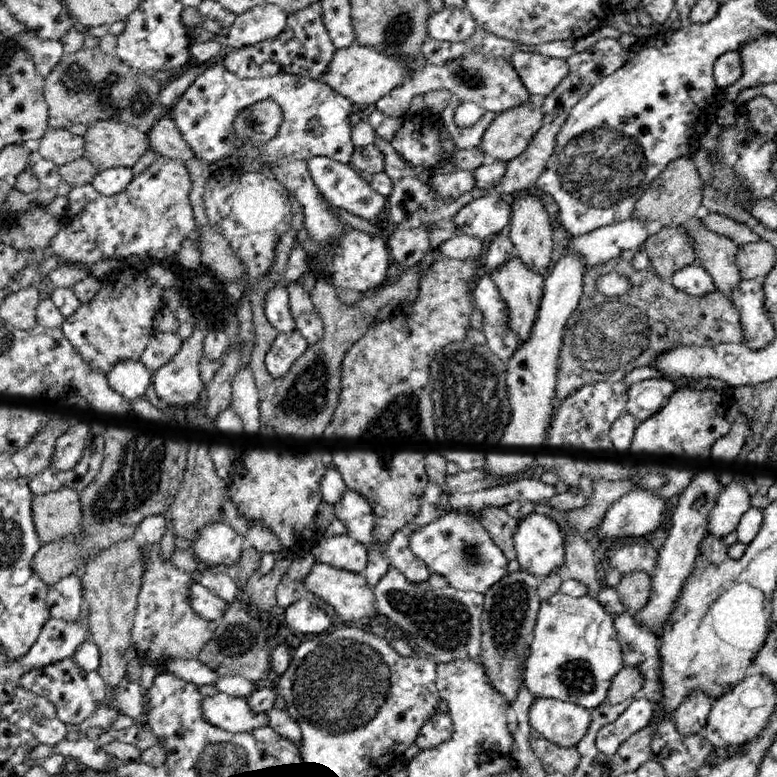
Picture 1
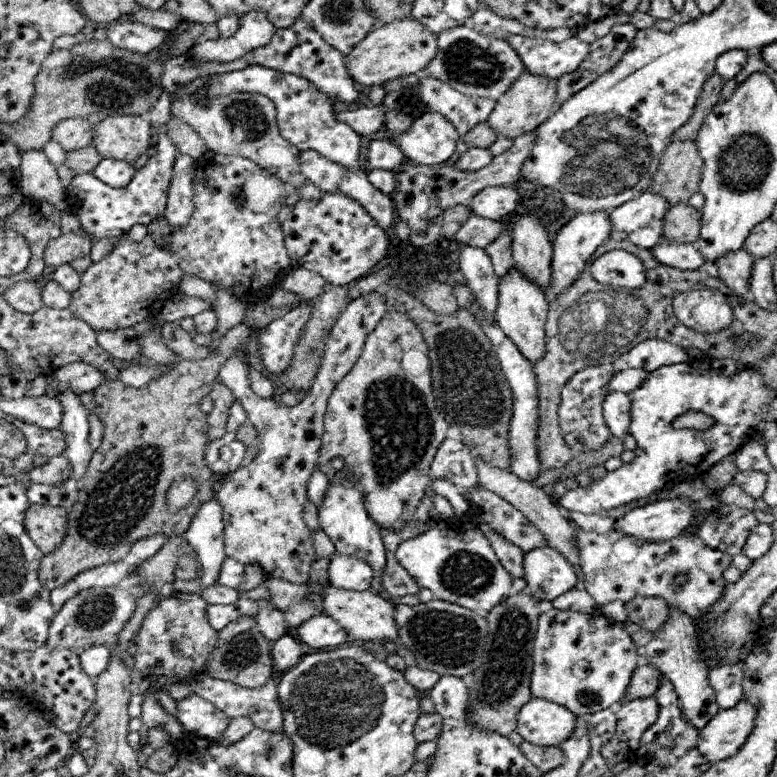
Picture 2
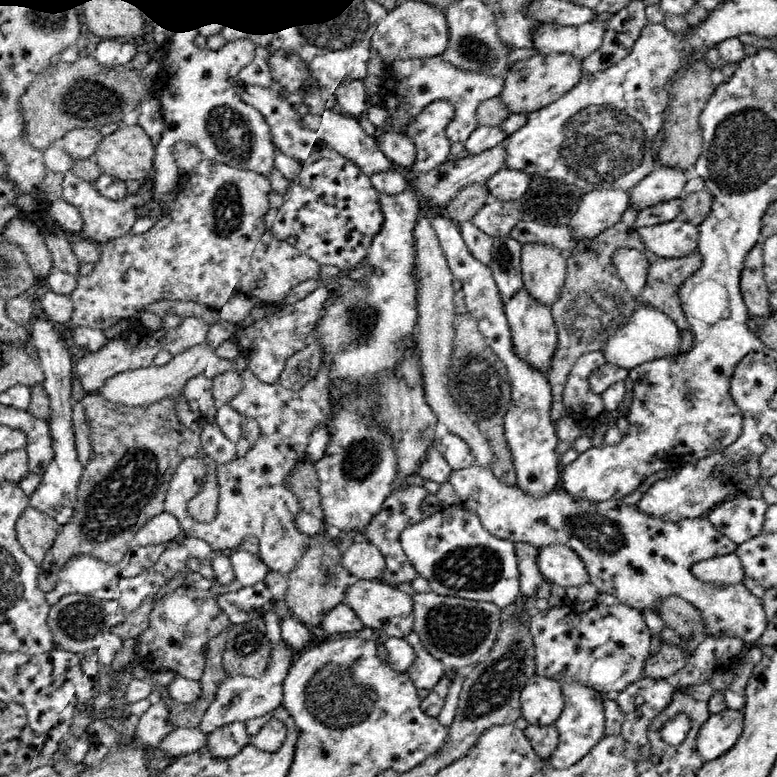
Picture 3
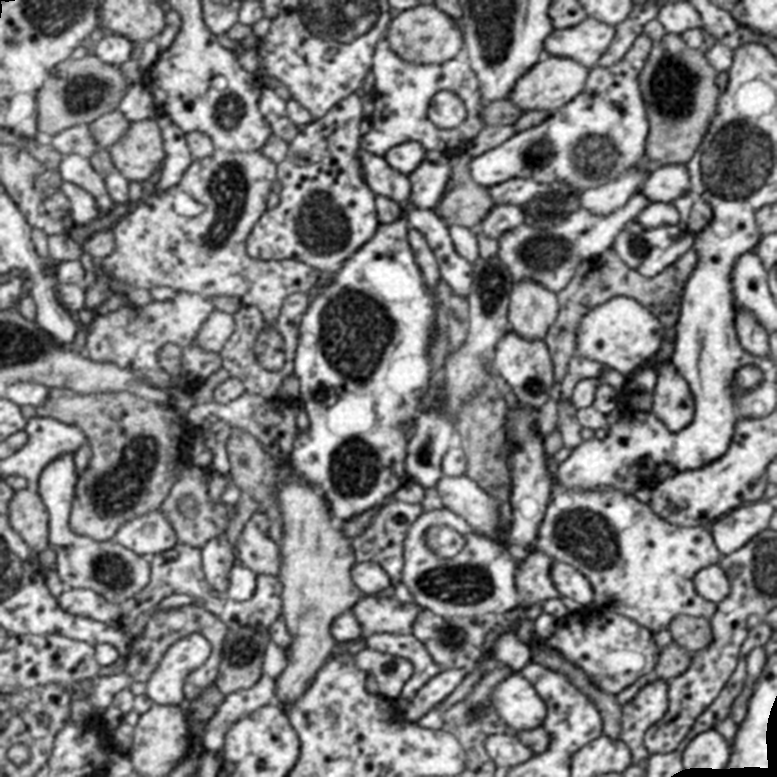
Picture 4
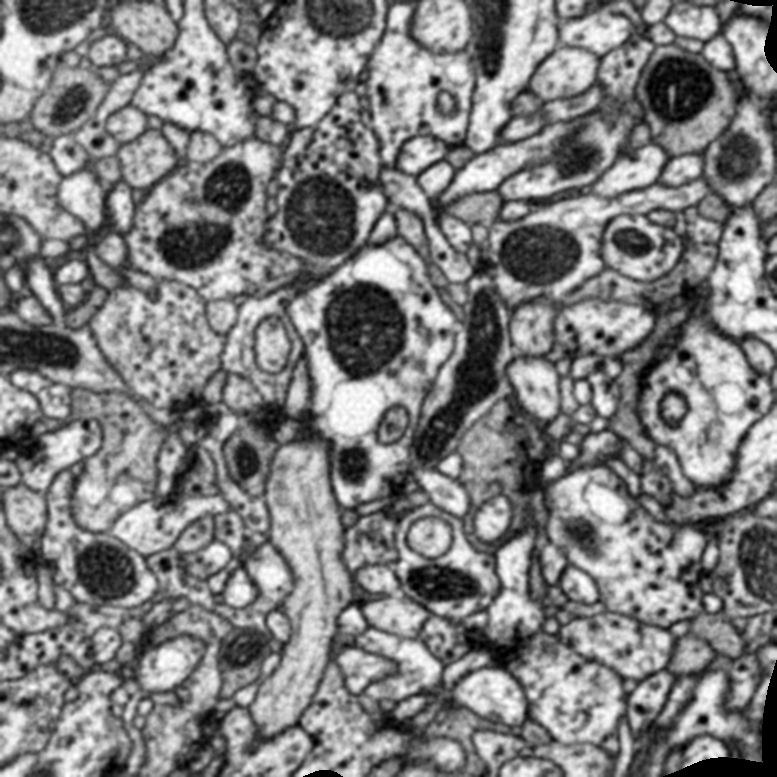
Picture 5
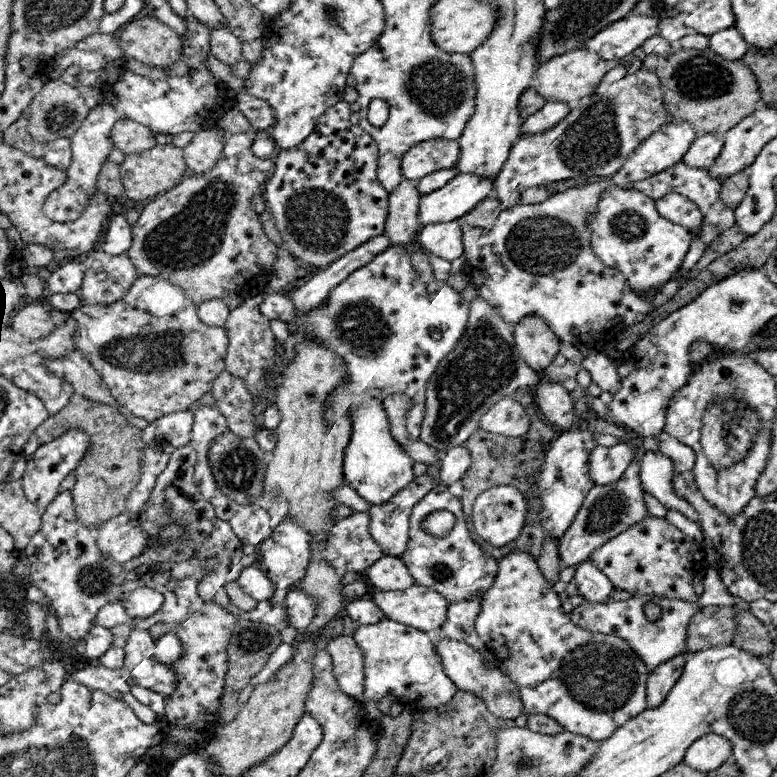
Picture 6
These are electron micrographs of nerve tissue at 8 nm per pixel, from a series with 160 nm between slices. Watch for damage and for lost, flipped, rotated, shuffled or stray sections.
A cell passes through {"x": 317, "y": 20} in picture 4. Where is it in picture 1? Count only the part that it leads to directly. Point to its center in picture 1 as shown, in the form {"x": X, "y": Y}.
{"x": 336, "y": 9}

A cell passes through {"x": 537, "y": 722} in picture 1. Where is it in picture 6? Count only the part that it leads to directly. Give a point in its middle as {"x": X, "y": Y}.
{"x": 470, "y": 673}

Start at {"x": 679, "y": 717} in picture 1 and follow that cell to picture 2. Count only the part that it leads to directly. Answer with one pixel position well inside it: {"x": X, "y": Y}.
{"x": 683, "y": 665}

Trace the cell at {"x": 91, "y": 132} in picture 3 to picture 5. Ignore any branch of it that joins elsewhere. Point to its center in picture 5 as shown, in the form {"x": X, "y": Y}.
{"x": 127, "y": 125}

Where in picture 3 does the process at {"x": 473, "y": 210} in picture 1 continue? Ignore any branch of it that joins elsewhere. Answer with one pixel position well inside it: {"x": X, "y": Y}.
{"x": 508, "y": 185}

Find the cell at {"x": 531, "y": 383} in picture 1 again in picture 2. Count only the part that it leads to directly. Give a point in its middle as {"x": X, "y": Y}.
{"x": 574, "y": 245}

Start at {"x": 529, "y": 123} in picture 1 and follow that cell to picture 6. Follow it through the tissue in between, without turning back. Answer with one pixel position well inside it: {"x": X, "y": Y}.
{"x": 576, "y": 74}

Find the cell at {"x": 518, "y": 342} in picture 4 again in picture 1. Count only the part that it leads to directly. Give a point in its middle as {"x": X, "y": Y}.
{"x": 523, "y": 289}

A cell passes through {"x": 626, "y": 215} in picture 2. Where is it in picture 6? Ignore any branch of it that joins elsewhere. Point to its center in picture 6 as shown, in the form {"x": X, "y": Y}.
{"x": 706, "y": 149}

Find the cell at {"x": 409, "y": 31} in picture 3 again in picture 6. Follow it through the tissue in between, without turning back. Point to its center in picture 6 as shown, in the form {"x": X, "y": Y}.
{"x": 460, "y": 24}

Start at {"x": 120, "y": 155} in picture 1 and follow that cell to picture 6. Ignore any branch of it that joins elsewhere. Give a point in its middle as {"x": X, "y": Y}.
{"x": 146, "y": 175}

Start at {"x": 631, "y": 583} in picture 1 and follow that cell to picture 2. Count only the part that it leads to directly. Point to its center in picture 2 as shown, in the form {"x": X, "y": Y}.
{"x": 648, "y": 613}

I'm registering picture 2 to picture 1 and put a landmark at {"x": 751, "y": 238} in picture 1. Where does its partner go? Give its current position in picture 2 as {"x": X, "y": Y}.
{"x": 752, "y": 225}

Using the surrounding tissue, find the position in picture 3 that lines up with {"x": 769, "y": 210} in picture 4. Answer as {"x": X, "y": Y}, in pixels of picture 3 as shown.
{"x": 774, "y": 199}

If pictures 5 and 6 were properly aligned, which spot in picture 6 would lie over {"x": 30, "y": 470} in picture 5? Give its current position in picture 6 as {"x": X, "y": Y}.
{"x": 22, "y": 479}

